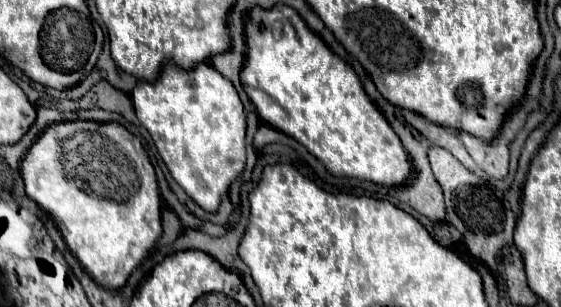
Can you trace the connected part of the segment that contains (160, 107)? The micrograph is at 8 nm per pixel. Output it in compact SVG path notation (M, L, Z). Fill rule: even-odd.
M166 62L154 82L138 82L130 96L172 178L202 210L216 212L230 182L246 164L246 116L236 88L206 62L192 70Z

